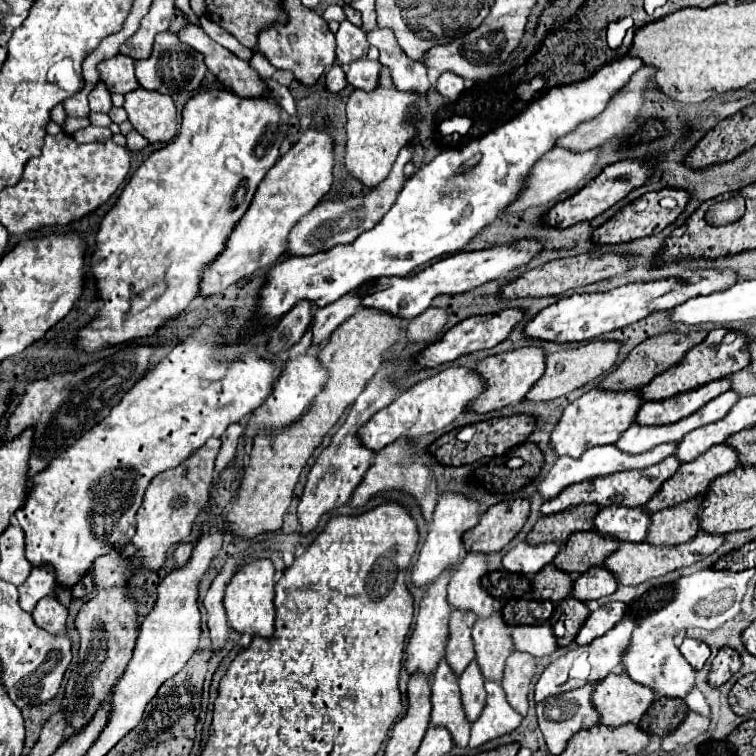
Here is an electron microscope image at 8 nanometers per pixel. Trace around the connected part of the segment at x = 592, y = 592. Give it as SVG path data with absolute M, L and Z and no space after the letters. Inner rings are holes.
M595 566L595 568L589 568L585 574L575 578L571 596L581 600L581 602L589 602L589 600L597 600L597 598L603 598L607 594L613 594L615 590L617 590L615 576L609 570Z

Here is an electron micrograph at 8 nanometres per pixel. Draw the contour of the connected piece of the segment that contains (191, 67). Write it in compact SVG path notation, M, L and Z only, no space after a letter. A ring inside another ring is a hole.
M161 32L155 38L153 54L147 60L137 60L135 62L135 76L139 84L147 90L157 90L165 94L179 94L179 92L193 92L201 86L201 80L207 72L207 66L203 62L203 56L183 44L177 34L173 32Z

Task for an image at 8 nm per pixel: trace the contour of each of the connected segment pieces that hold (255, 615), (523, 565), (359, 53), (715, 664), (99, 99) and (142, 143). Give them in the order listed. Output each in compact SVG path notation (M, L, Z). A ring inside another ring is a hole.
M255 560L245 564L227 584L223 606L227 612L227 624L229 628L237 630L239 634L251 634L269 638L273 634L273 622L275 622L275 566L271 560Z
M519 542L503 556L503 568L517 574L537 574L543 566L553 562L559 548L561 544L531 546L527 542Z
M349 20L341 22L339 30L337 30L337 62L347 68L351 62L359 60L359 58L365 58L367 56L367 50L369 50L369 42L365 38L365 32L351 24Z
M729 648L719 650L719 654L711 662L711 670L709 670L709 678L707 678L709 686L713 686L713 688L723 686L739 668L741 668L741 660L739 660L737 652L733 652Z
M105 82L97 84L95 90L89 94L89 106L93 112L103 112L103 114L107 114L111 110L111 94L109 94Z
M131 130L131 132L127 134L127 148L129 148L129 150L143 150L147 144L149 144L149 142L147 142L141 134L137 134L135 130Z

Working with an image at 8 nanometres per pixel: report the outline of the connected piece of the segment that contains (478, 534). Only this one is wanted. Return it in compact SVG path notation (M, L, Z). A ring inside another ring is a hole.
M505 500L481 514L475 528L465 532L463 546L467 552L499 552L523 528L529 516L529 500Z

